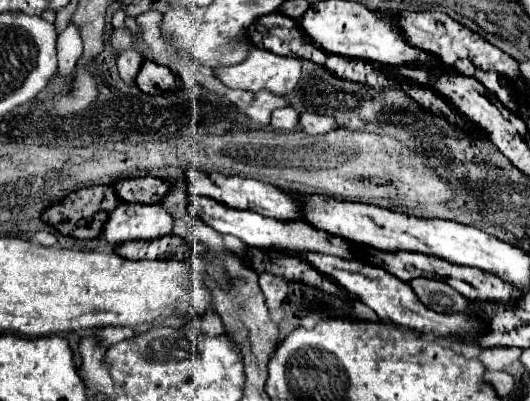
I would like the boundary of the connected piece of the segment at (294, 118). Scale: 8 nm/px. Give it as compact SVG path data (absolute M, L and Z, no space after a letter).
M280 107L274 111L270 127L276 131L294 131L298 129L298 113L292 107Z

